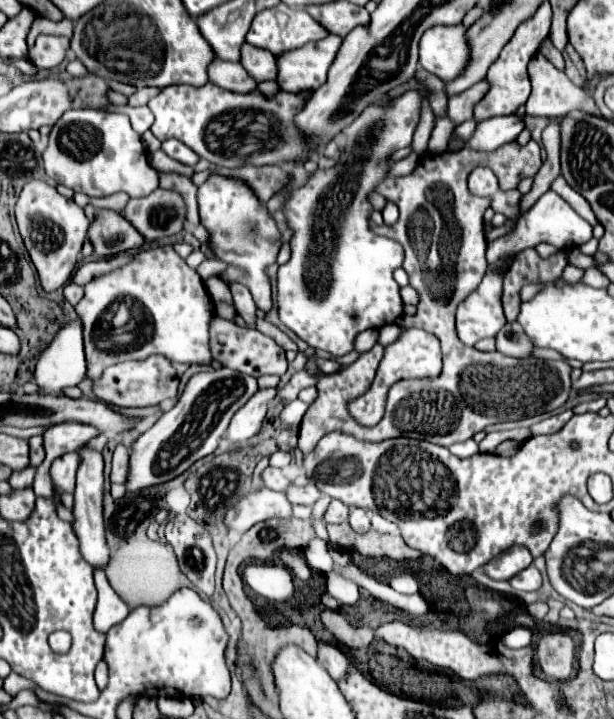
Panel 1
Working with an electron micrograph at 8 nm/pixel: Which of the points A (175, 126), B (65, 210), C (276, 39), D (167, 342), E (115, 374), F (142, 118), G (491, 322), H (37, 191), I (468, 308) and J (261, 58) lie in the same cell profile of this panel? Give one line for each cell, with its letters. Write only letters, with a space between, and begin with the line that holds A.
A
B H
C
D
E
F
G I
J

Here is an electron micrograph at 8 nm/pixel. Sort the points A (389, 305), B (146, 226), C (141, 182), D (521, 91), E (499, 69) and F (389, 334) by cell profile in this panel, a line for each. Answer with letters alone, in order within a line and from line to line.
A
B
C
D E
F

